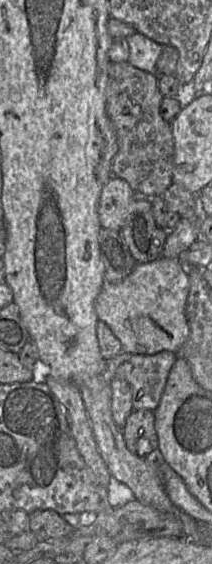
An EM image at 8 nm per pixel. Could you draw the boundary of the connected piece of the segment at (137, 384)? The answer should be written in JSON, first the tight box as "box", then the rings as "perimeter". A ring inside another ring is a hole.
{"box":[104,351,178,410],"perimeter":[[[161,351],[153,355],[131,354],[122,352],[106,360],[104,373],[108,380],[120,379],[126,381],[132,391],[133,410],[155,410],[161,400],[169,372],[177,360],[178,354],[172,351]]]}

